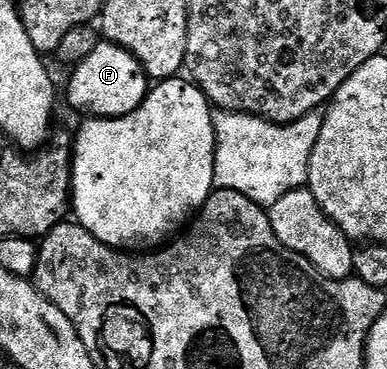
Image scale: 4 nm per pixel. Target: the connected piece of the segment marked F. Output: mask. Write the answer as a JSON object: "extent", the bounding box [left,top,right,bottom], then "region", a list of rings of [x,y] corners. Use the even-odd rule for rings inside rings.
{"extent":[67,43,149,118],"region":[[[101,43],[89,59],[74,66],[71,82],[67,85],[67,97],[71,105],[88,118],[124,117],[129,115],[146,99],[149,92],[149,78],[144,73],[139,60],[121,47]]]}

